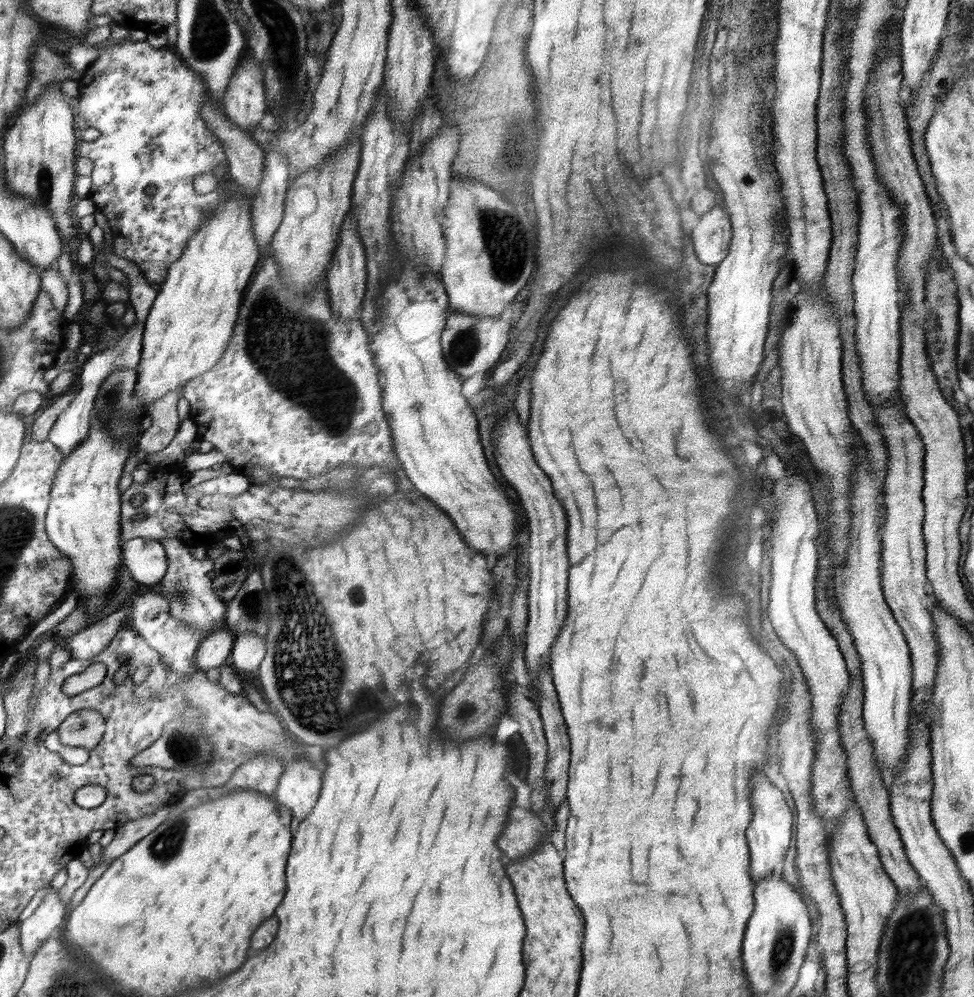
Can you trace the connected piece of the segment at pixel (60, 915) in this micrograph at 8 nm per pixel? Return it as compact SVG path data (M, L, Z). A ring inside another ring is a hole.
M50 888L38 908L21 925L22 951L30 960L34 958L36 949L66 922L67 904L58 897L58 891Z

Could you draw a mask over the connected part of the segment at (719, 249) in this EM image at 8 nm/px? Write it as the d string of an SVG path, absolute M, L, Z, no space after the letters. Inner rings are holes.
M714 205L704 215L692 230L691 241L693 252L702 264L715 267L728 255L732 242L732 226L727 211Z

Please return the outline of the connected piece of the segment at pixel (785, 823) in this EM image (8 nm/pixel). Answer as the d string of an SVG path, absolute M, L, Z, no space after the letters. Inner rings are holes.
M763 772L754 774L750 778L750 785L754 785L754 790L750 794L754 816L752 816L750 826L746 828L746 840L750 851L750 878L755 884L758 880L771 876L776 864L782 862L784 854L788 850L788 844L792 840L794 816L782 796L782 791L772 785L770 779Z

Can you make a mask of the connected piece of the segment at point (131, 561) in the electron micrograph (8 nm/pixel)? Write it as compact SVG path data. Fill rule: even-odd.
M134 538L124 543L123 564L142 588L156 588L167 572L164 545L160 541Z

